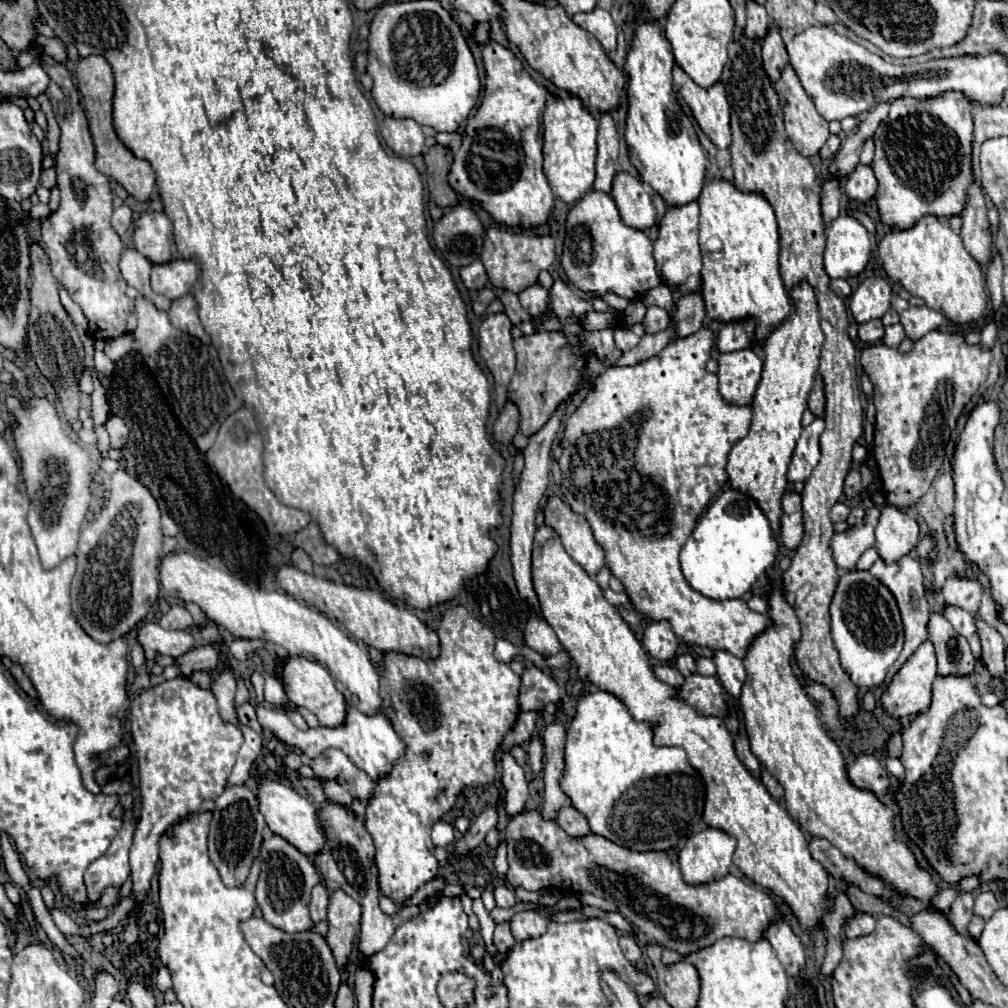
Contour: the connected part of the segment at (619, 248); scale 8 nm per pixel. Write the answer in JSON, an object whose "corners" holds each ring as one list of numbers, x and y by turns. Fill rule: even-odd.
{"corners":[[595,190,579,200,567,216,561,266,567,280,585,294,593,292,603,296,611,292,627,300,635,300,661,284,661,276,655,270,653,244,649,242,647,234,625,226,613,198]]}

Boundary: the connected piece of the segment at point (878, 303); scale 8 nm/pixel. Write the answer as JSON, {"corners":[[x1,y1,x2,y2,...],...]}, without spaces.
{"corners":[[865,278,849,298,853,318,863,324,873,318,883,318,891,306,891,286,883,278]]}

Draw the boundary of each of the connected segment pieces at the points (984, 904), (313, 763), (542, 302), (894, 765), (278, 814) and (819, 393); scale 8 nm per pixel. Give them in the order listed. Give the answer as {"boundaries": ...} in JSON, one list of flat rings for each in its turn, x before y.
{"boundaries":[[[981,892,981,894,977,894,977,898,975,898,973,914,979,916,979,918,983,918,983,920,989,920,997,908,999,908,999,906,997,906,995,896,993,896,991,892]],[[327,748,321,756,317,758,307,758,301,756,303,764,311,766,315,776,321,780,335,780,337,784,341,784,343,788,347,788,353,798,367,802,373,794,373,780,361,770,357,768,345,752,339,752,337,748]],[[535,284,531,288,525,288,521,294,519,294,519,300,521,300,521,306,525,312,529,312,531,318,541,318,545,308,547,308,547,292,543,290,541,284]],[[885,754,885,768,895,778,903,778,903,766,901,766,901,760,899,758,893,758,893,756]],[[257,778,255,796,259,800,259,812,263,814,267,826,273,834,285,838,289,844,293,844,299,852,303,852,307,856,313,856,315,852,321,850,325,838,315,820,317,810,309,798,299,796,291,786,279,782,279,780,267,780,267,778]],[[821,376,815,378,815,384,813,384,813,390,811,390,811,396,809,396,809,410,821,418,823,412,825,412,825,396,823,396,823,380]]]}

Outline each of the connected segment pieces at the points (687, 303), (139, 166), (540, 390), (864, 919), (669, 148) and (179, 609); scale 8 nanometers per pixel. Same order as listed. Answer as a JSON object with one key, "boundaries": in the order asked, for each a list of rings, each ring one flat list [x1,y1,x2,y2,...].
{"boundaries":[[[695,292,683,296,673,316,673,330,675,330,673,338,687,338,695,334,703,326,703,318,705,318,705,308,701,294]],[[87,56,79,62,77,66,77,86,79,92,83,96,83,108,89,120,89,130,93,136,93,144,95,144,95,168,105,174,111,176,115,182,119,182,135,200,145,202,149,200,153,186,155,186,155,172,153,168,145,162,135,158,125,146,123,142,117,138,115,130,113,130,113,120,111,120,111,100,113,100,113,72,109,62,103,56]],[[541,332,513,340,517,352,517,372,509,384,509,400,519,408,519,428,525,436,535,434,555,412,555,408,581,388,585,360,577,352,577,340,567,340,563,332]],[[857,912,855,916,851,916,845,922,845,936,847,938,857,938,857,936,865,936,869,932,873,932,875,928,875,918,871,914,865,912]],[[659,24,639,26,633,38,633,48,627,54,625,72,629,74,629,112,625,140,631,164,637,168,643,182,647,182,667,206,685,206,699,200,709,168,709,154,701,146,697,132,683,114,673,92,671,44,661,36]],[[171,606,169,612,161,618,159,622,163,628,173,628,173,630,185,630,185,628,191,628,193,626,193,618,191,614,185,610,185,606]]]}

